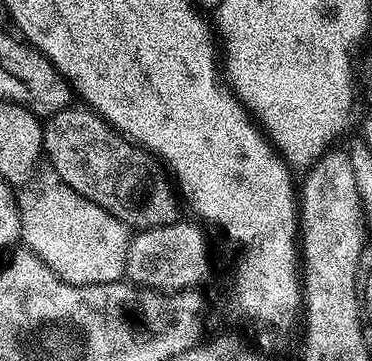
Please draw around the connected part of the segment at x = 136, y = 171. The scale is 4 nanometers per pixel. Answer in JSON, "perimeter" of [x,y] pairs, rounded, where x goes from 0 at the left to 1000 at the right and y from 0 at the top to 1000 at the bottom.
{"perimeter":[[[188,291],[177,305],[161,305],[132,321],[116,343],[116,427],[140,449],[140,463],[161,493],[153,499],[169,515],[199,524],[199,535],[253,557],[253,568],[285,579],[285,590],[304,596],[347,634],[438,629],[476,615],[484,601],[478,596],[484,562],[465,510],[454,493],[449,501],[449,482],[417,432],[347,391],[253,307],[231,296],[218,296],[220,302],[202,296]]]}

